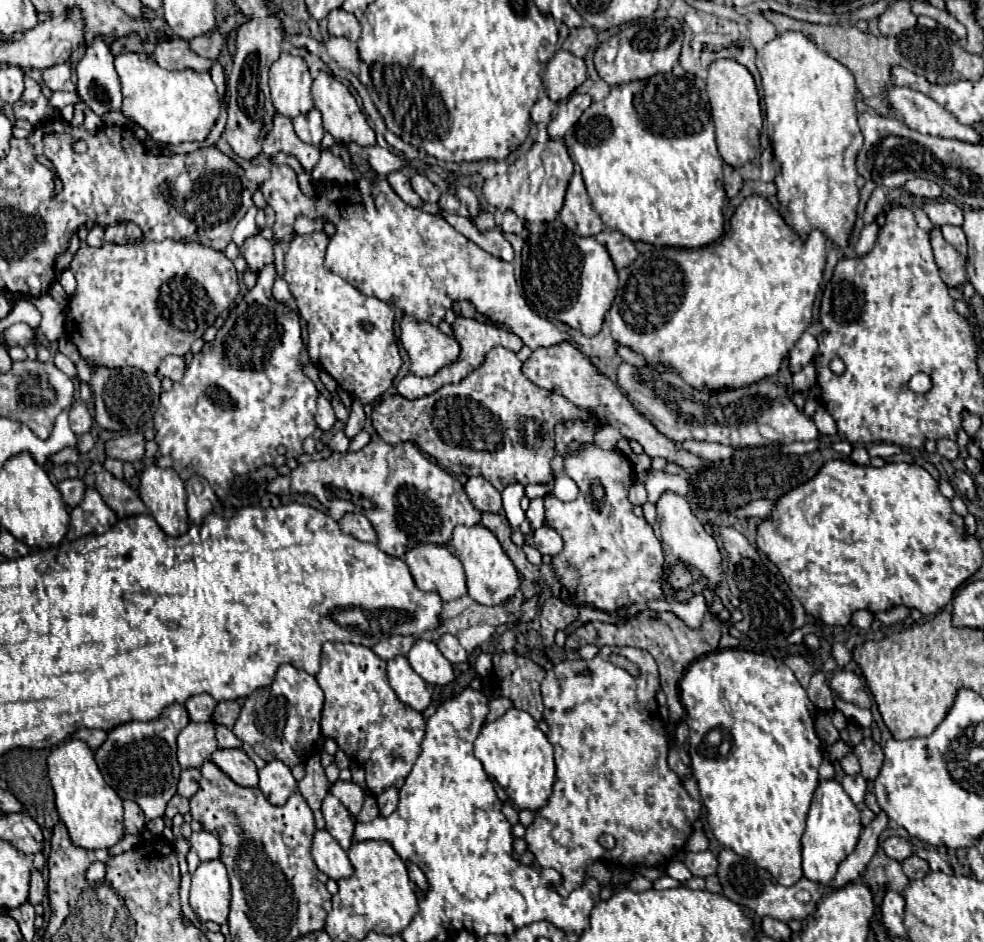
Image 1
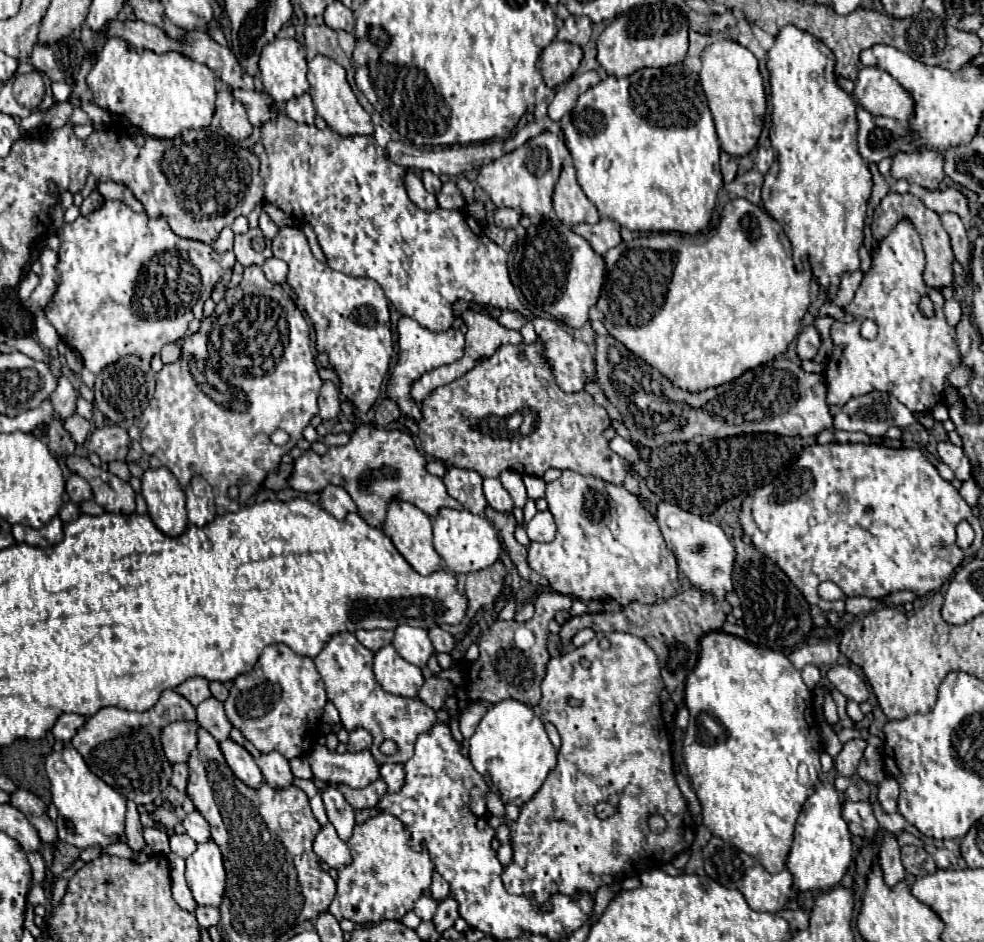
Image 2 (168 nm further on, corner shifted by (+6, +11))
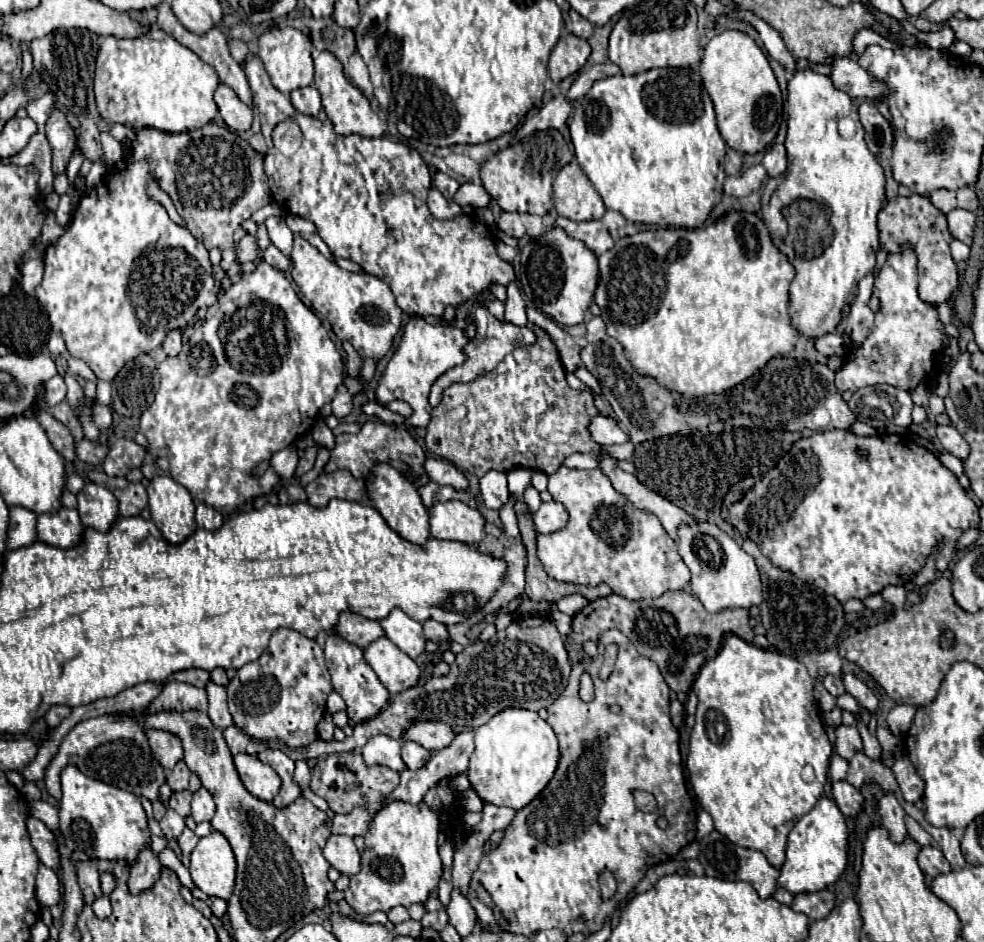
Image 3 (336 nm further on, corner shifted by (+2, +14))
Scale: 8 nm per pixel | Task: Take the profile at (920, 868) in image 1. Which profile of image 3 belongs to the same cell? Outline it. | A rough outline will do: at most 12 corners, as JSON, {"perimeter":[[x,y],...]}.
{"perimeter":[[936,847],[920,851],[920,869],[930,877],[951,871]]}

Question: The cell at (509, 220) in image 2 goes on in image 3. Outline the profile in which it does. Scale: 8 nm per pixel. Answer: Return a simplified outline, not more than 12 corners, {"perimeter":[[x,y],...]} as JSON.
{"perimeter":[[502,213],[498,229],[508,237],[524,237],[518,213]]}

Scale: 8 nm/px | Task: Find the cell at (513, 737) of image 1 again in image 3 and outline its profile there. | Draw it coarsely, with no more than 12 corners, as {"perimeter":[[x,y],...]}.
{"perimeter":[[534,711],[474,731],[466,777],[482,803],[518,811],[558,767]]}

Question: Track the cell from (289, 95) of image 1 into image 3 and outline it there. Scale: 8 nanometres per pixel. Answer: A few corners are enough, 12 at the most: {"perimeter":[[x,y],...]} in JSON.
{"perimeter":[[270,29],[258,57],[272,85],[314,83],[313,45],[300,29]]}

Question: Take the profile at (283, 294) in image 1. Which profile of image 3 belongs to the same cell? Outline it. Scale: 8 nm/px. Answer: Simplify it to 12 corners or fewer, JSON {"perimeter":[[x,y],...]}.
{"perimeter":[[274,245],[266,249],[264,261],[278,271],[290,267],[288,259]]}

